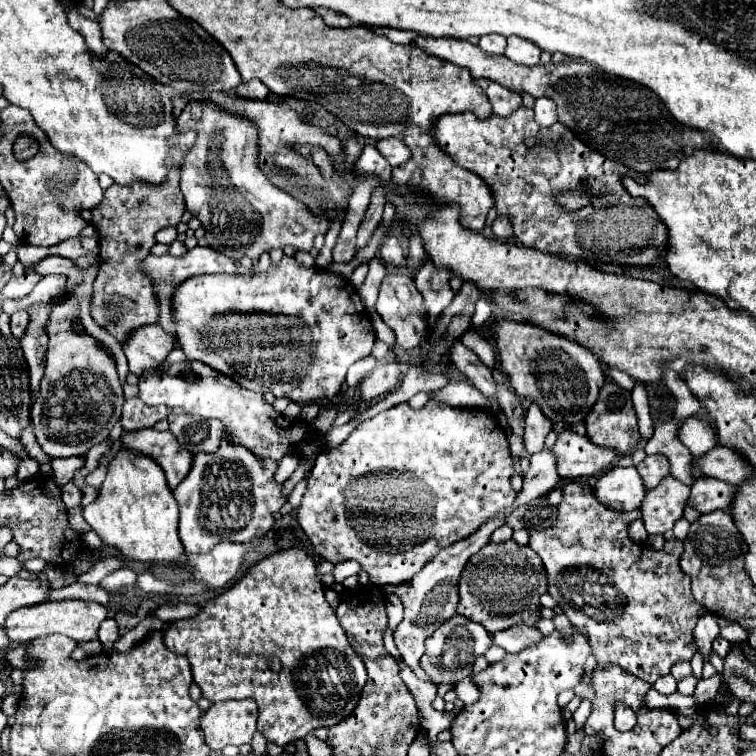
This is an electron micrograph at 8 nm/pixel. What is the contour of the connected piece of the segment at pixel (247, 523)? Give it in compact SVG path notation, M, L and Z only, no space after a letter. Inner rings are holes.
M228 434L222 436L218 452L196 454L190 472L174 490L174 498L180 504L180 540L186 548L186 554L204 554L218 542L246 542L258 534L266 534L274 524L274 514L286 502L282 494L284 482L280 484L274 480L276 468L278 464L274 460L254 456L240 444L234 444Z

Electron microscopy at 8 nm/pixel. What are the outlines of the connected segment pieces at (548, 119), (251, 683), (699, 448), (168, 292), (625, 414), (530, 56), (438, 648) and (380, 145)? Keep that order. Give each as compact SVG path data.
M542 98L542 100L536 100L536 106L534 106L534 114L536 114L536 122L540 126L552 126L554 122L558 122L556 118L556 104L554 100L550 98Z
M296 548L264 558L228 592L202 604L198 616L174 622L166 630L164 644L174 654L188 658L192 678L206 700L254 700L258 704L258 730L278 746L302 740L316 728L340 724L354 712L366 684L362 658L356 656L336 612L324 598L324 584L314 558Z
M686 418L678 428L678 436L690 448L692 456L702 456L716 444L712 426L700 418Z
M196 246L192 250L188 250L184 256L174 258L174 256L146 256L140 264L140 268L150 276L156 300L158 300L158 324L162 326L162 330L170 336L176 336L176 324L174 324L174 308L172 308L172 298L176 288L186 282L188 278L196 276L196 274L214 274L214 272L226 272L226 274L236 274L236 264L222 252L212 250L210 246Z
M606 382L600 388L598 400L594 404L594 408L590 408L588 416L584 418L584 426L586 426L586 436L598 444L598 446L610 446L616 452L632 452L638 442L640 442L640 432L638 432L638 422L636 422L636 412L630 400L630 392L620 388L614 382Z
M510 36L504 56L510 58L512 62L516 62L516 64L534 66L534 64L538 64L538 60L540 60L540 52L542 52L542 50L540 50L534 42L524 40L524 38L518 38L518 36Z
M454 614L454 616L452 616L450 620L446 620L446 624L442 624L442 628L438 628L438 632L434 632L434 636L428 640L426 656L430 658L430 662L432 662L442 674L446 674L446 682L448 682L448 684L456 684L456 682L460 682L462 678L466 678L466 676L472 674L472 662L474 662L478 656L482 656L490 646L492 646L492 640L490 640L488 632L486 632L480 624L468 620L468 618L460 616L460 614Z
M384 138L376 142L378 152L392 164L392 166L400 166L410 158L410 150L408 146L400 140L400 138Z

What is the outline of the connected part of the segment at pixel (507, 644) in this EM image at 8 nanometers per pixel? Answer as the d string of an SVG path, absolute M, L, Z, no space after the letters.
M526 624L510 626L506 630L500 630L500 632L492 634L494 644L500 646L500 648L504 648L510 654L520 652L522 648L534 644L534 640L538 640L538 638L542 638L542 634L534 626L526 626Z

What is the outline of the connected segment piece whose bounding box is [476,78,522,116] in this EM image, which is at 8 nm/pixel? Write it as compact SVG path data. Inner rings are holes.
M478 78L476 84L482 86L482 90L486 92L496 116L510 116L522 106L522 96L518 92L510 92L506 86L502 86L494 80Z

